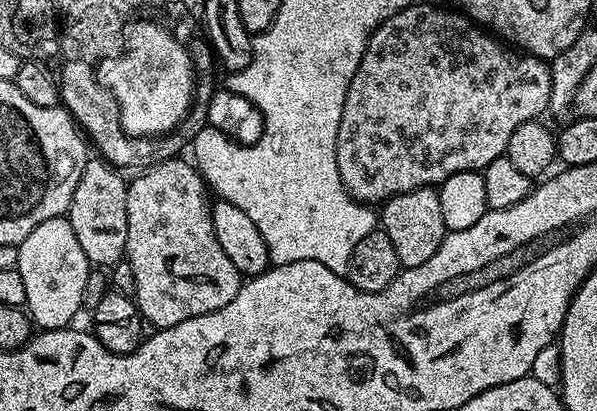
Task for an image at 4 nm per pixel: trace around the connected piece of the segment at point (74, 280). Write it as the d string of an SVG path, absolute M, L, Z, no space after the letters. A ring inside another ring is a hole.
M67 216L46 219L46 223L38 223L30 235L19 245L18 263L16 270L22 275L22 284L26 287L26 309L30 320L37 330L66 329L84 309L84 292L90 266L86 259L86 251L78 244L74 236L74 227L70 227Z

